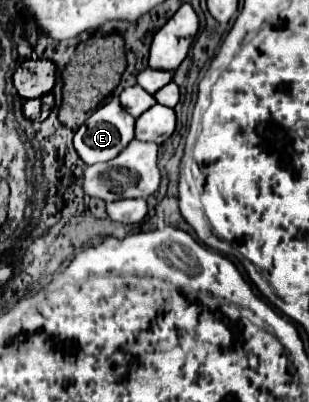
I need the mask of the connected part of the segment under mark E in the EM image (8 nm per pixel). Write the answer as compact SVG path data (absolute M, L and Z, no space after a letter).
M113 97L109 103L105 103L103 107L99 107L75 133L73 145L75 151L79 153L79 157L87 163L87 165L95 165L101 161L109 161L115 159L133 139L135 139L135 119L121 107L119 99Z

